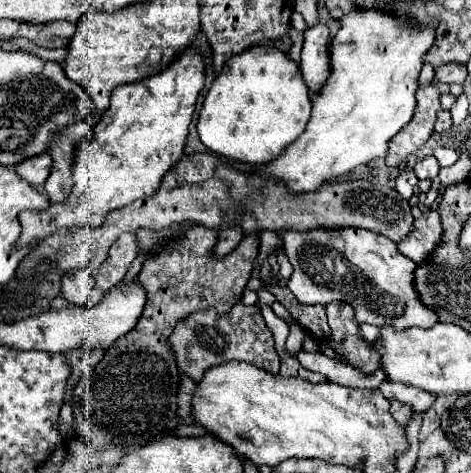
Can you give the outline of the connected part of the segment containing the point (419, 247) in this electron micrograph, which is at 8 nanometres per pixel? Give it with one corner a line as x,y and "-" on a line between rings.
431,209
429,213
423,213
419,219
415,219
415,233
407,237
407,241
399,243
399,251
415,261
417,265
427,263
431,253
443,243
443,225
439,213

